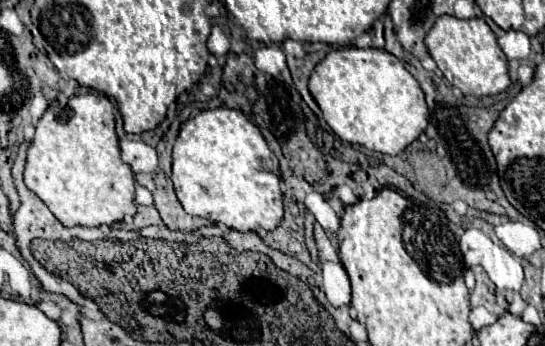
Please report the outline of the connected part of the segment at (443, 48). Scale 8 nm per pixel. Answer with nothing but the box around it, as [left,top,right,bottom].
[426,16,510,96]

